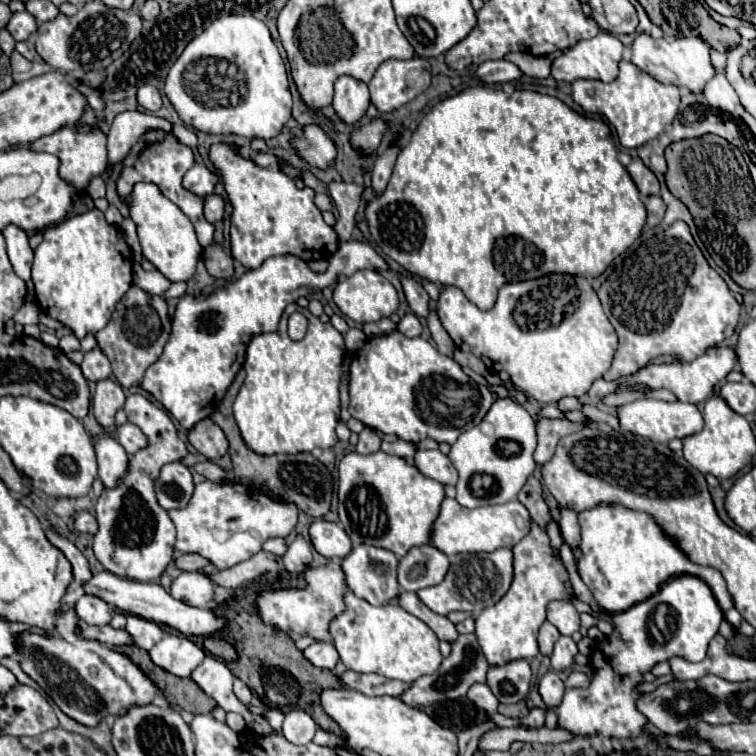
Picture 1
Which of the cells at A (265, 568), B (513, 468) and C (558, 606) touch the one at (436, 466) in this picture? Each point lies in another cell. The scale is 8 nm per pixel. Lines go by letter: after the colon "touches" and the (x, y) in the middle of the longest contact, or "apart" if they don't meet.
A: apart
B: touches (454, 467)
C: apart

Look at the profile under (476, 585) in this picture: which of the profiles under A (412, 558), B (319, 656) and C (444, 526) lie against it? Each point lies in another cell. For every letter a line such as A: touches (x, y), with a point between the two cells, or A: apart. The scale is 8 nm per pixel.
A: touches (442, 580)
B: apart
C: touches (481, 552)

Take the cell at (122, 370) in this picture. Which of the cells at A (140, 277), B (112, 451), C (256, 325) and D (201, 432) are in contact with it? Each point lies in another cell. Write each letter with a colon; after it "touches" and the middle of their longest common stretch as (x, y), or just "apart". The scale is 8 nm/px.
A: touches (146, 292)
B: apart
C: touches (161, 353)
D: apart

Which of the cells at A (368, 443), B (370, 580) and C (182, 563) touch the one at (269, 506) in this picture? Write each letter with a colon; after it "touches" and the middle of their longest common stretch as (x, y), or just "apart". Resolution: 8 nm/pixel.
A: apart
B: apart
C: touches (195, 553)

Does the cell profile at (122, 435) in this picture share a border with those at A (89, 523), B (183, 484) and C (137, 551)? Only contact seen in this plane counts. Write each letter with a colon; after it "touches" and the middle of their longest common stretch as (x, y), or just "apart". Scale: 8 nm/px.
A: apart
B: apart
C: touches (141, 432)

